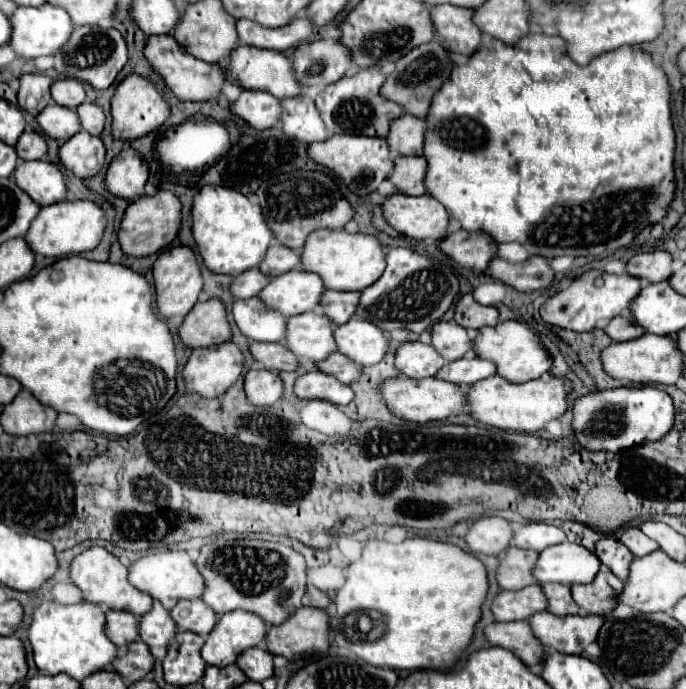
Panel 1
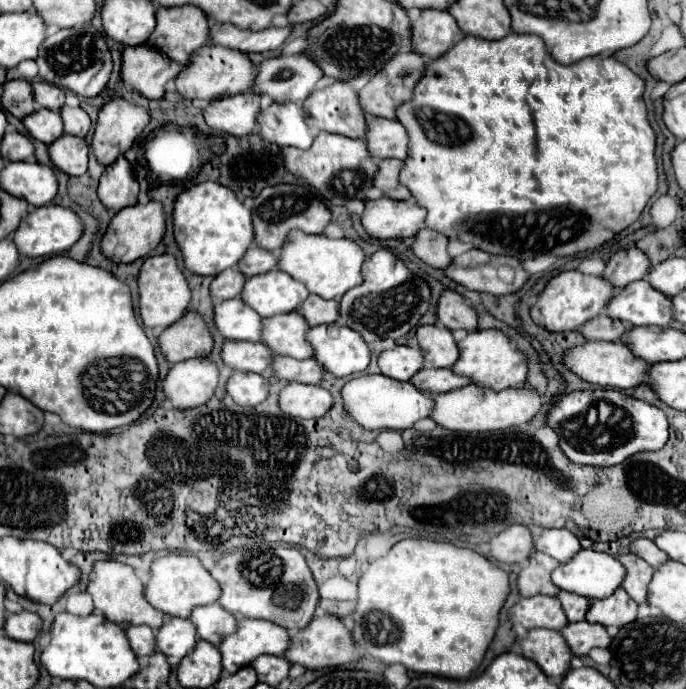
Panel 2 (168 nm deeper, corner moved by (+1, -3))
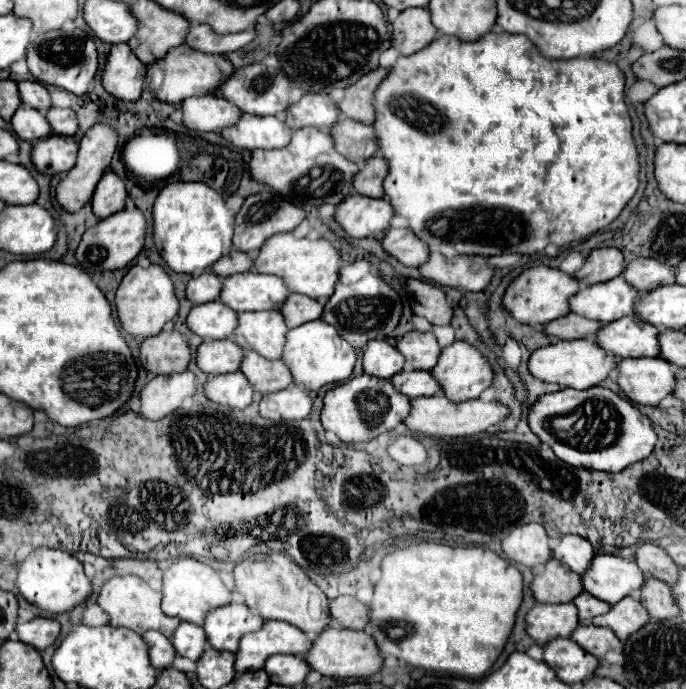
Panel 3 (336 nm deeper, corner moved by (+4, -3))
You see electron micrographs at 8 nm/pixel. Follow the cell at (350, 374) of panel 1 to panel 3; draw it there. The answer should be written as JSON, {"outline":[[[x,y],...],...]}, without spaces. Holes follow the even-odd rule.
{"outline":[[[246,352],[240,364],[240,372],[248,378],[250,386],[260,394],[284,390],[292,384],[290,370],[282,360],[266,360],[256,352]]]}

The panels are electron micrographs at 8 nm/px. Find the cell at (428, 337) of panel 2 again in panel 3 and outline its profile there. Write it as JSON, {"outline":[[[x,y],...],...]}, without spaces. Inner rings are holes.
{"outline":[[[408,332],[404,334],[398,344],[396,350],[402,352],[402,356],[406,358],[406,364],[412,370],[432,370],[434,364],[438,362],[440,356],[440,346],[436,342],[436,336],[432,332]]]}

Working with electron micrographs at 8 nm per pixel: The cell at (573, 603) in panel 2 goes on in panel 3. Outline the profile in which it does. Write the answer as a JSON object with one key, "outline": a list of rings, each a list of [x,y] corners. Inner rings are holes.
{"outline":[[[582,592],[582,594],[574,600],[574,604],[576,604],[576,608],[578,608],[578,618],[580,618],[580,622],[586,622],[586,620],[590,620],[590,618],[594,618],[594,616],[604,614],[604,612],[610,610],[610,604],[608,604],[608,602],[592,596],[590,592]]]}

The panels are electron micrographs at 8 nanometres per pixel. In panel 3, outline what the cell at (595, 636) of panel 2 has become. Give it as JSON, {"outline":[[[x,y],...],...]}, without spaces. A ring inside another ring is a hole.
{"outline":[[[580,624],[572,638],[576,640],[576,644],[580,644],[586,652],[594,654],[596,658],[604,658],[604,654],[608,650],[616,650],[622,652],[624,644],[616,638],[616,634],[610,628],[598,628],[598,626],[584,626]]]}

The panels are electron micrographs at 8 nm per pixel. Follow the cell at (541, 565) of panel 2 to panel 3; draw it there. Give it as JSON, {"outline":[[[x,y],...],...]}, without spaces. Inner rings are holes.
{"outline":[[[552,558],[544,568],[536,570],[536,578],[532,582],[532,592],[538,602],[562,604],[572,602],[574,596],[582,592],[580,574],[572,572],[564,562]]]}

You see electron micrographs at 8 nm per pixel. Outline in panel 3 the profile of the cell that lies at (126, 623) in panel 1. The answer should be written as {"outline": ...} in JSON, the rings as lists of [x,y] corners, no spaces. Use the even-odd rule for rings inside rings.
{"outline":[[[154,630],[146,632],[144,634],[144,640],[150,646],[150,662],[152,662],[152,666],[156,670],[170,668],[172,662],[174,662],[174,658],[176,658],[176,650],[174,650],[172,642],[164,634],[154,632]]]}

